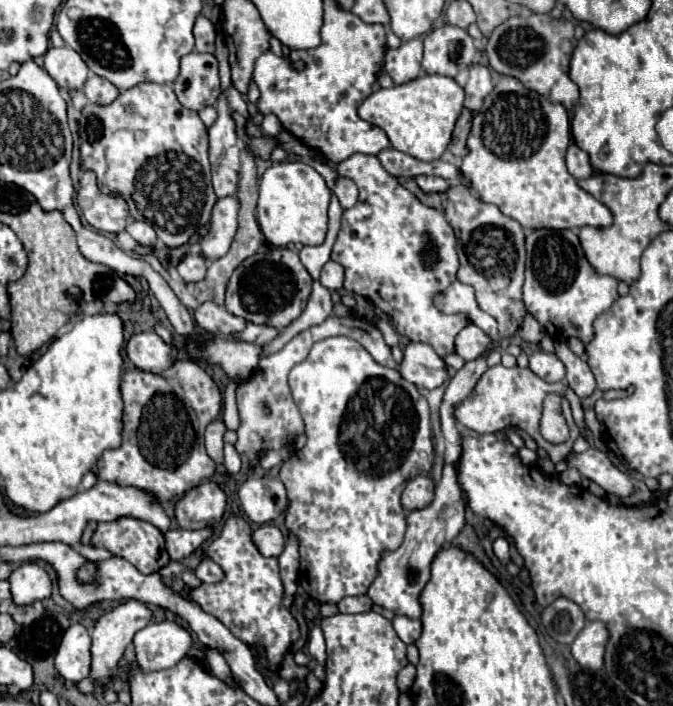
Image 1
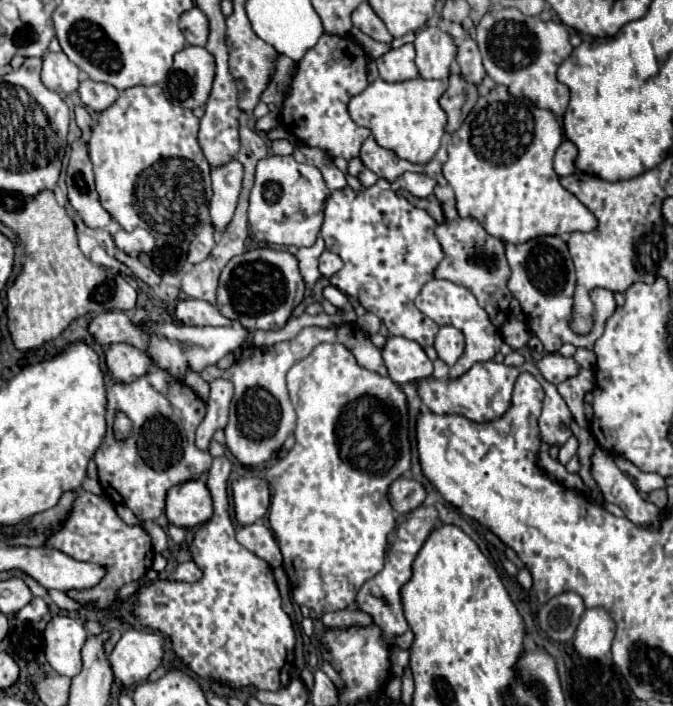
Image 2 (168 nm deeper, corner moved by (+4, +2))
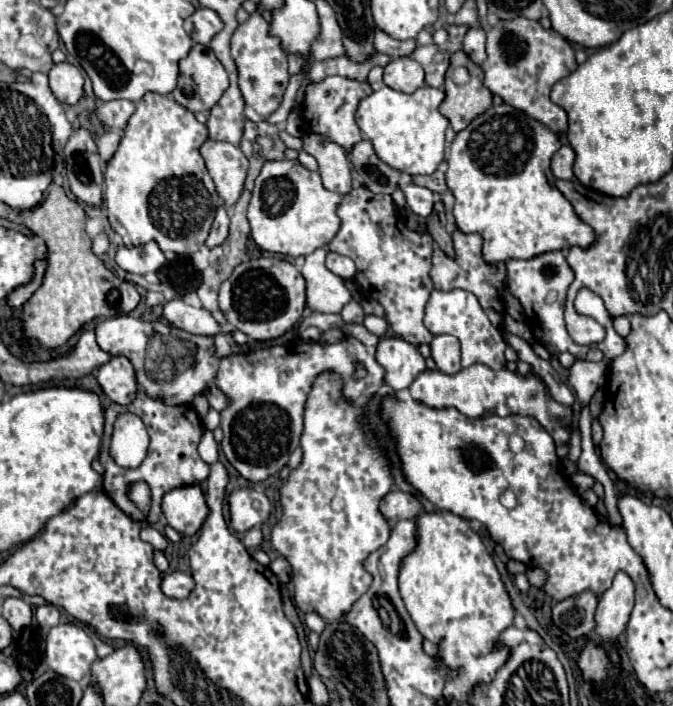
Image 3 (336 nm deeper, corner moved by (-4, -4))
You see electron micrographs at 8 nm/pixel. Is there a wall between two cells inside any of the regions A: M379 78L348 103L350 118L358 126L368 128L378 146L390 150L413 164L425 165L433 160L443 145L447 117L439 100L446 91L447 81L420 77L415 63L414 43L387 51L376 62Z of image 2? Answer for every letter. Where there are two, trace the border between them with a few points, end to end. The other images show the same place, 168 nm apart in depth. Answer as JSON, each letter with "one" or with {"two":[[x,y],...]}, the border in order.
{"A":{"two":[[418,75],[395,82],[379,78]]}}

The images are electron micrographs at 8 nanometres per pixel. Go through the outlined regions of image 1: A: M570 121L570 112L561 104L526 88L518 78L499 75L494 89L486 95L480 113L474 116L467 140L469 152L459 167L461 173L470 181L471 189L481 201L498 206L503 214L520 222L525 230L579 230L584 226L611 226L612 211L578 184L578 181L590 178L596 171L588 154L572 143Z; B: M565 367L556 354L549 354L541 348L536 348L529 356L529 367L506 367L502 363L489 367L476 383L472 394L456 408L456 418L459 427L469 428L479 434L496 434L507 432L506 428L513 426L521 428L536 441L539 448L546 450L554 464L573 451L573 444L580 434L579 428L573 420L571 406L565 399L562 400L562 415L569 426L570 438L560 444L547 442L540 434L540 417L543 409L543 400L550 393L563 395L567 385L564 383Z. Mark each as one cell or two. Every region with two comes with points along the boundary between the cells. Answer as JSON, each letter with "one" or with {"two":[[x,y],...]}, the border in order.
{"A":{"two":[[571,141],[564,154],[564,165],[577,181]]},"B":{"two":[[529,366],[532,371],[544,380],[563,381]]}}

